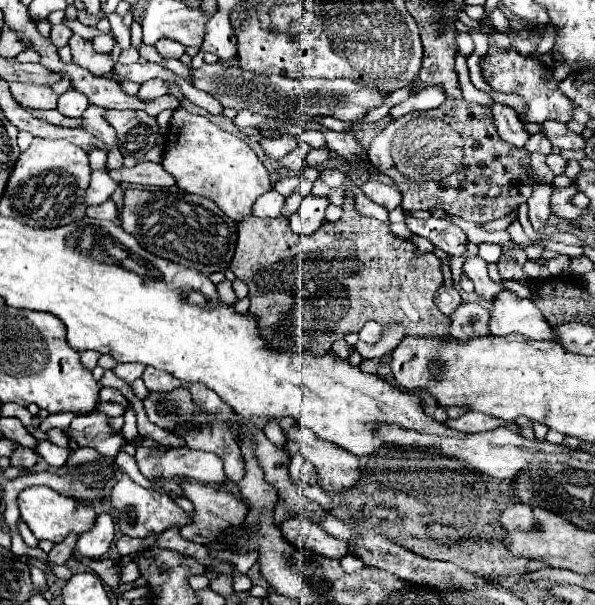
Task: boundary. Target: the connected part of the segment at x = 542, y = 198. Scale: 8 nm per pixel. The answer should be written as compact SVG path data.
M522 165L528 171L528 179L532 181L532 197L528 199L530 209L530 223L536 231L540 231L546 225L546 219L550 217L550 195L554 187L550 183L536 183L536 175L532 173L530 165Z

